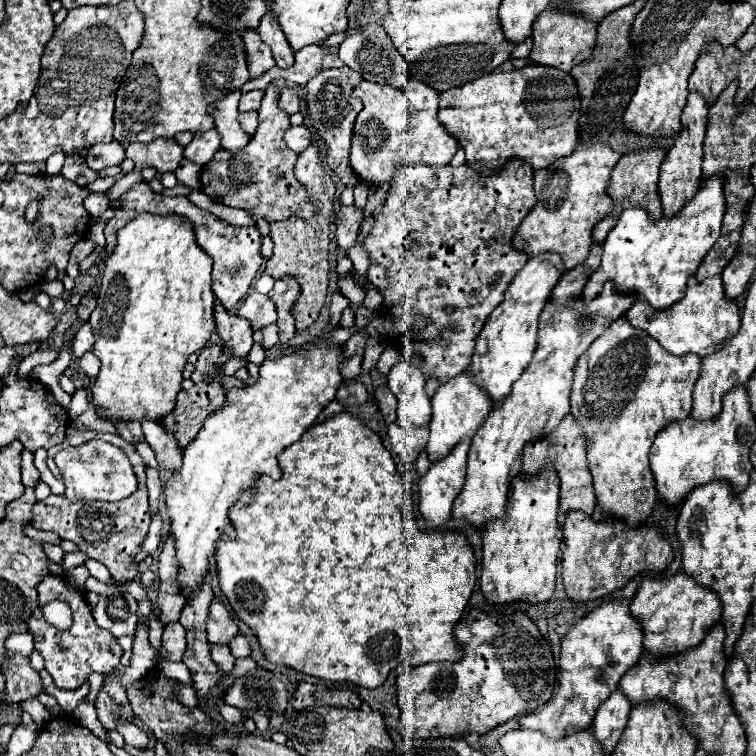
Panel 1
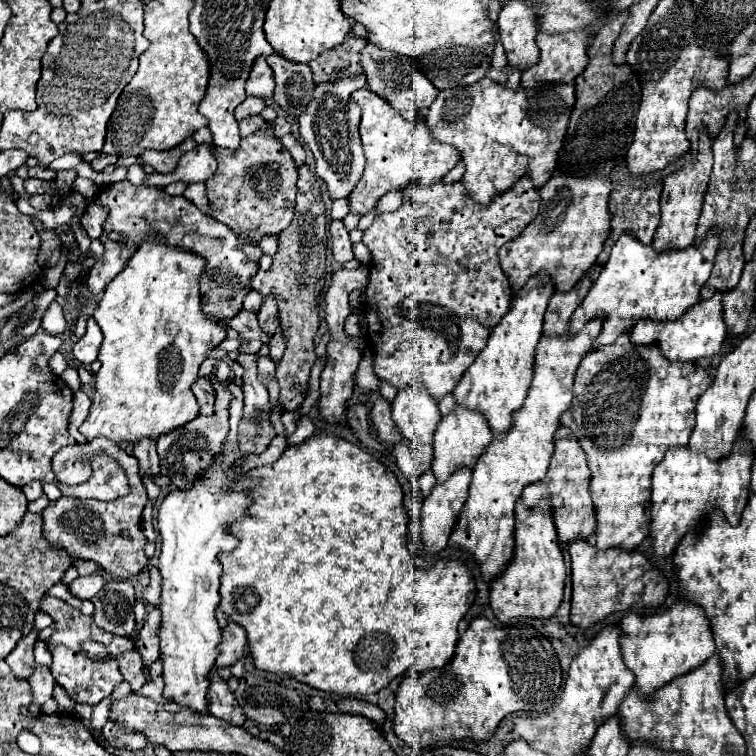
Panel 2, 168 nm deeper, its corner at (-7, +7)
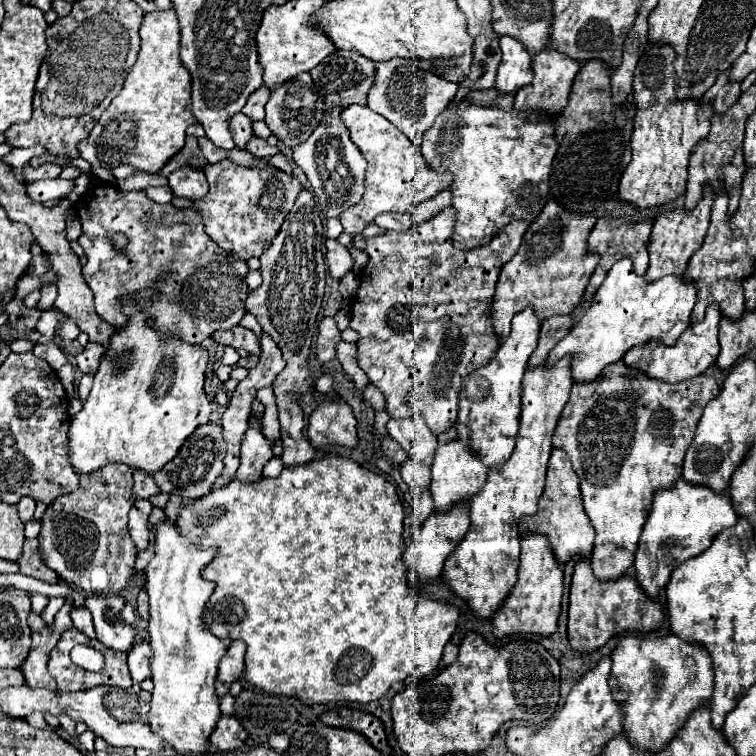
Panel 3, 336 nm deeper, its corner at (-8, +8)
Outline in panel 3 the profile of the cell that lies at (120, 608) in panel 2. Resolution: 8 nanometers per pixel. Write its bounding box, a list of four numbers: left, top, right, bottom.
[86,595,136,651]

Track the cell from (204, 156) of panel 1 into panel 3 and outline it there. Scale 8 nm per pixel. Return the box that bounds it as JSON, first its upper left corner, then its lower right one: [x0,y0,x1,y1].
[170,167,208,199]

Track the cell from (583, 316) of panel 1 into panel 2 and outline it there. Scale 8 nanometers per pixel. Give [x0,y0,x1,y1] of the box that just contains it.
[449,318,603,582]

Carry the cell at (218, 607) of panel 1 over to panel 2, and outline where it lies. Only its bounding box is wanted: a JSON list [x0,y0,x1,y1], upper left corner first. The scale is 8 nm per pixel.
[215,622,247,668]

